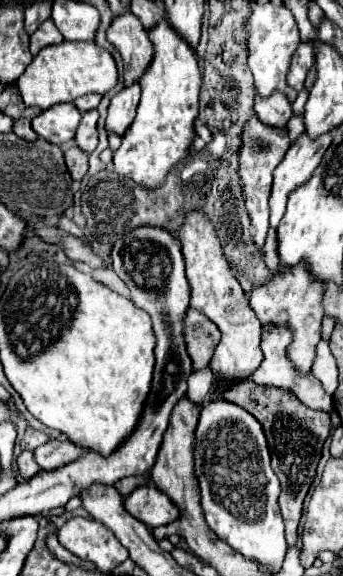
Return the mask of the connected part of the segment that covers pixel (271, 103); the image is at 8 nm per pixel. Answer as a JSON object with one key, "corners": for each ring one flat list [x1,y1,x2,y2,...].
{"corners":[[273,94,269,98,255,96,255,112,265,126,281,128,281,130,287,128,287,122,293,116,291,104,283,94]]}

